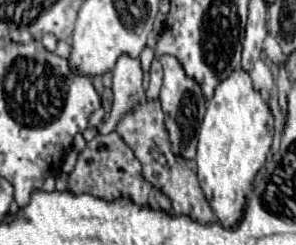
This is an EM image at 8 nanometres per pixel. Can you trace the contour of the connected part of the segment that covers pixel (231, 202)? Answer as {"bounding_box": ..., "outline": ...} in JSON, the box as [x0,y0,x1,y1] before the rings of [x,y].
{"bounding_box":[195,68,275,228],"outline":[[[243,68],[231,72],[231,76],[215,88],[213,98],[207,100],[195,162],[199,184],[215,210],[217,220],[225,228],[235,226],[243,216],[245,194],[249,192],[255,174],[263,168],[273,142],[273,124],[275,118],[269,104],[253,88],[249,72],[243,72]]]}

